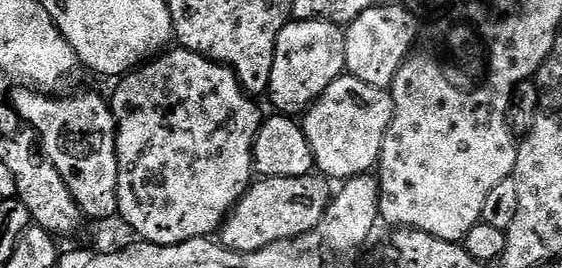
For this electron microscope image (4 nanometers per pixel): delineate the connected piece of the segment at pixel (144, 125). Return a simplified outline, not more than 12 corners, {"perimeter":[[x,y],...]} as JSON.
{"perimeter":[[180,46],[120,77],[117,216],[212,237],[254,183],[258,101]]}

